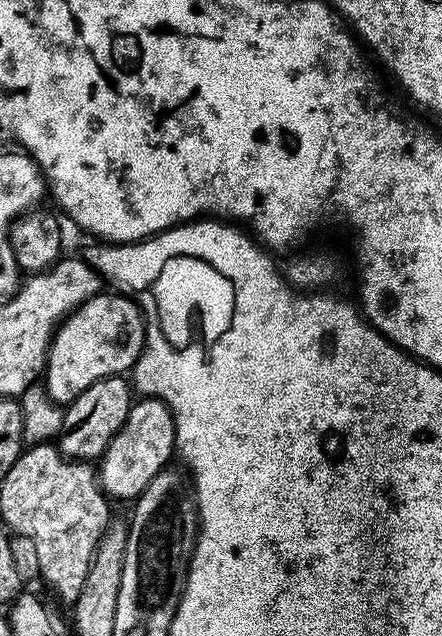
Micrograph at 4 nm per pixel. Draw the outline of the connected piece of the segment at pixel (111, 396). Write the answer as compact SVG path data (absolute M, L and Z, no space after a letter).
M123 375L104 376L86 390L82 390L82 394L78 394L78 398L67 405L64 413L64 421L58 435L61 454L70 460L99 461L112 439L118 434L118 430L126 422L133 403L133 385Z

